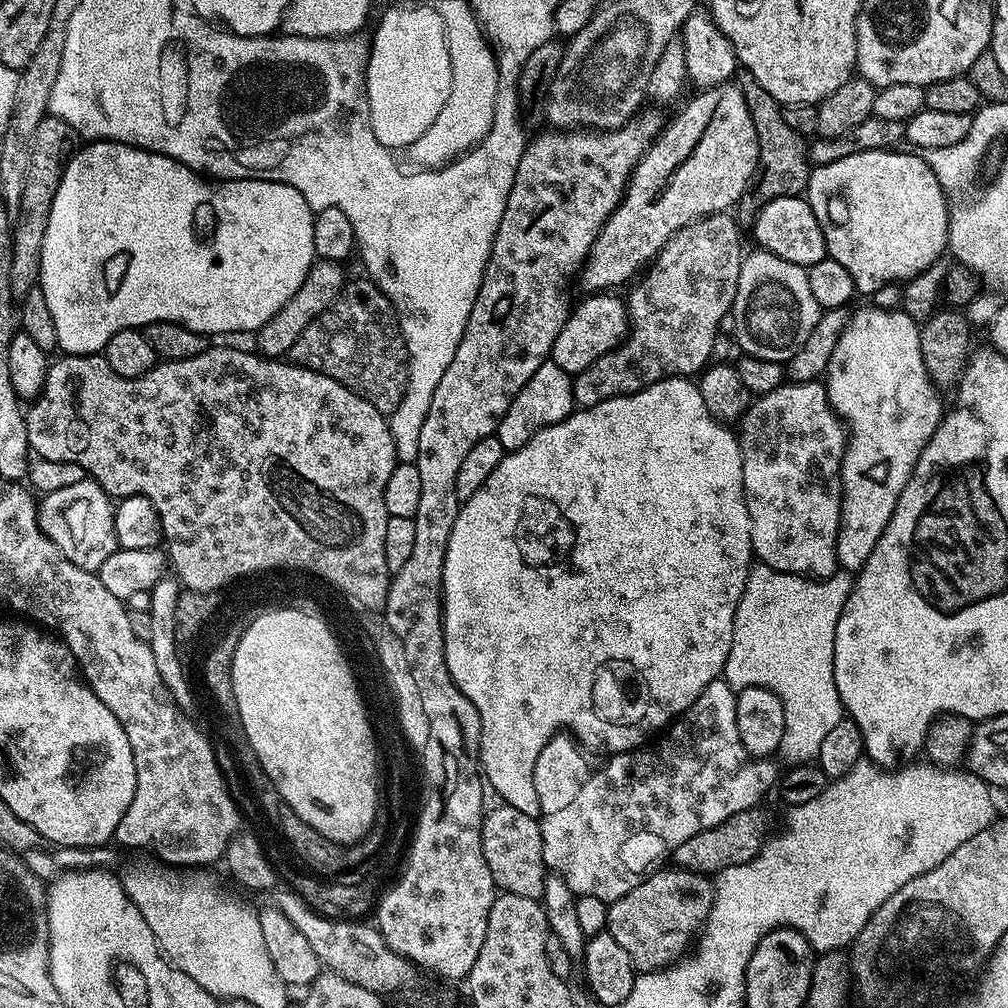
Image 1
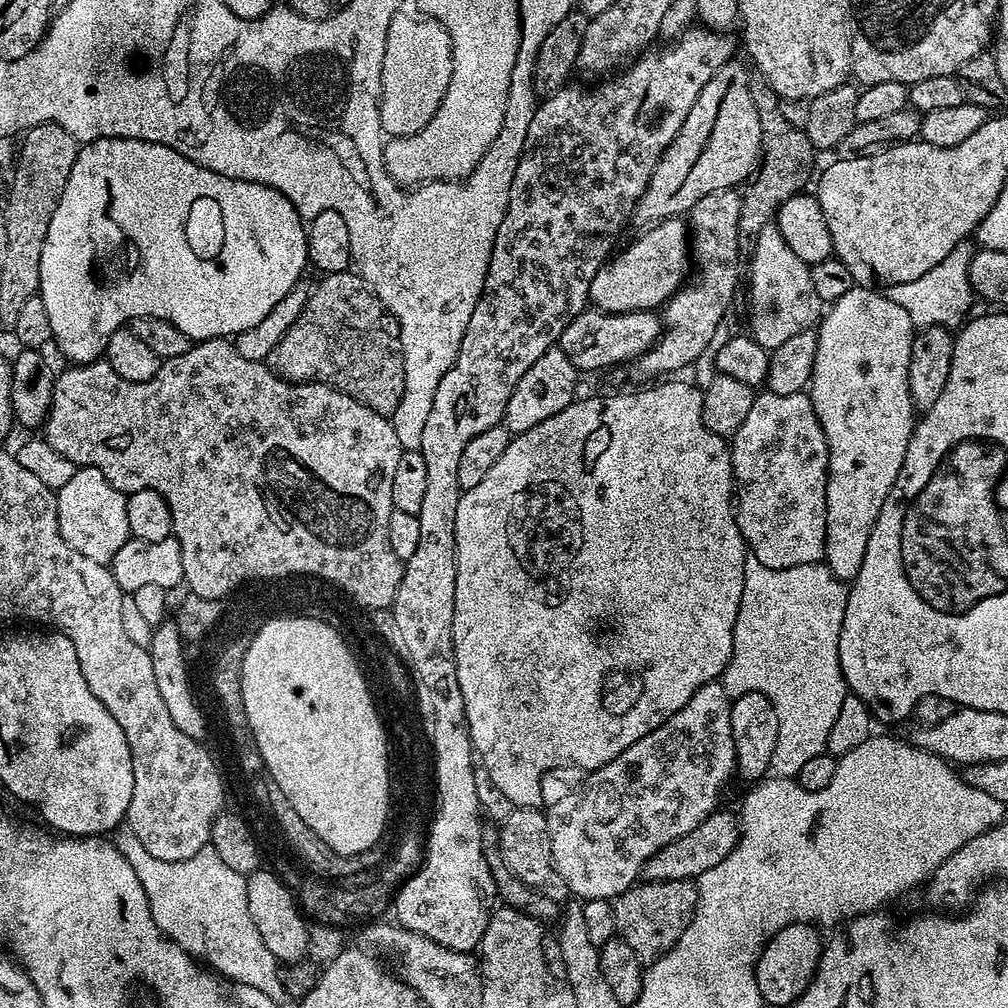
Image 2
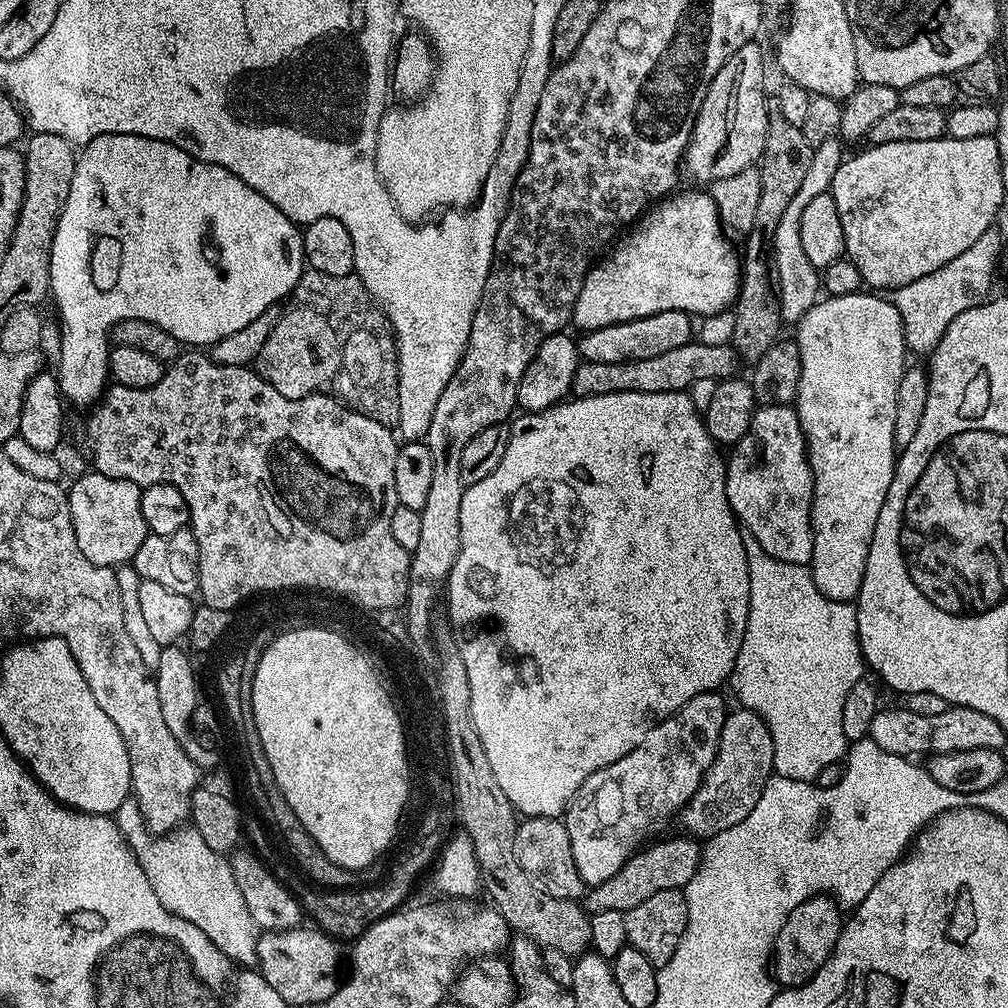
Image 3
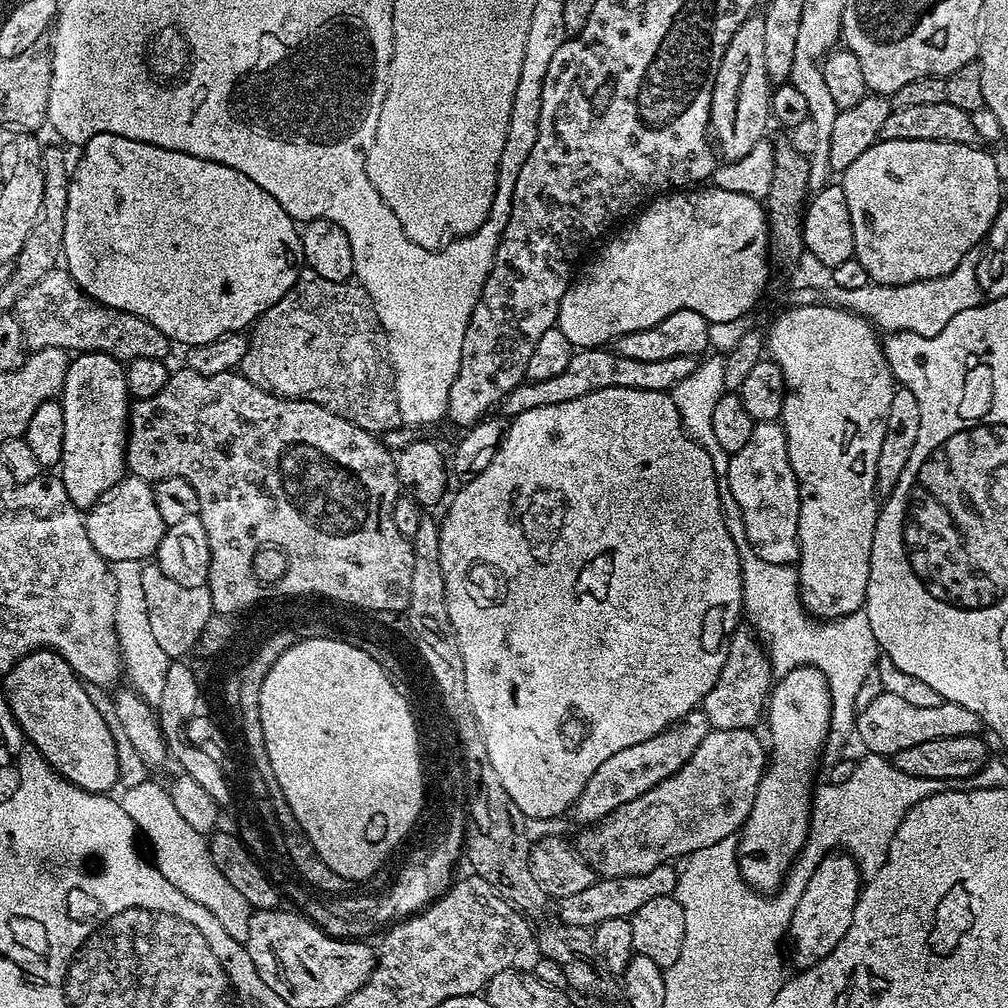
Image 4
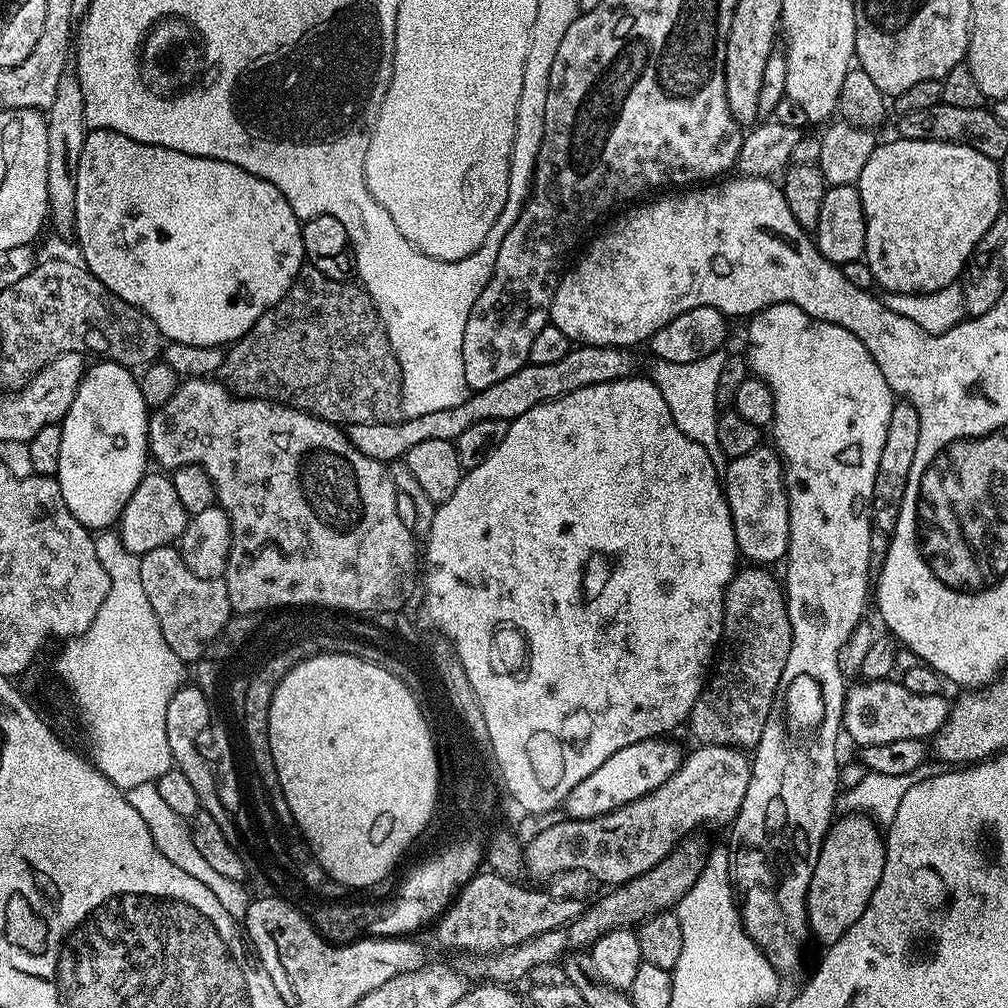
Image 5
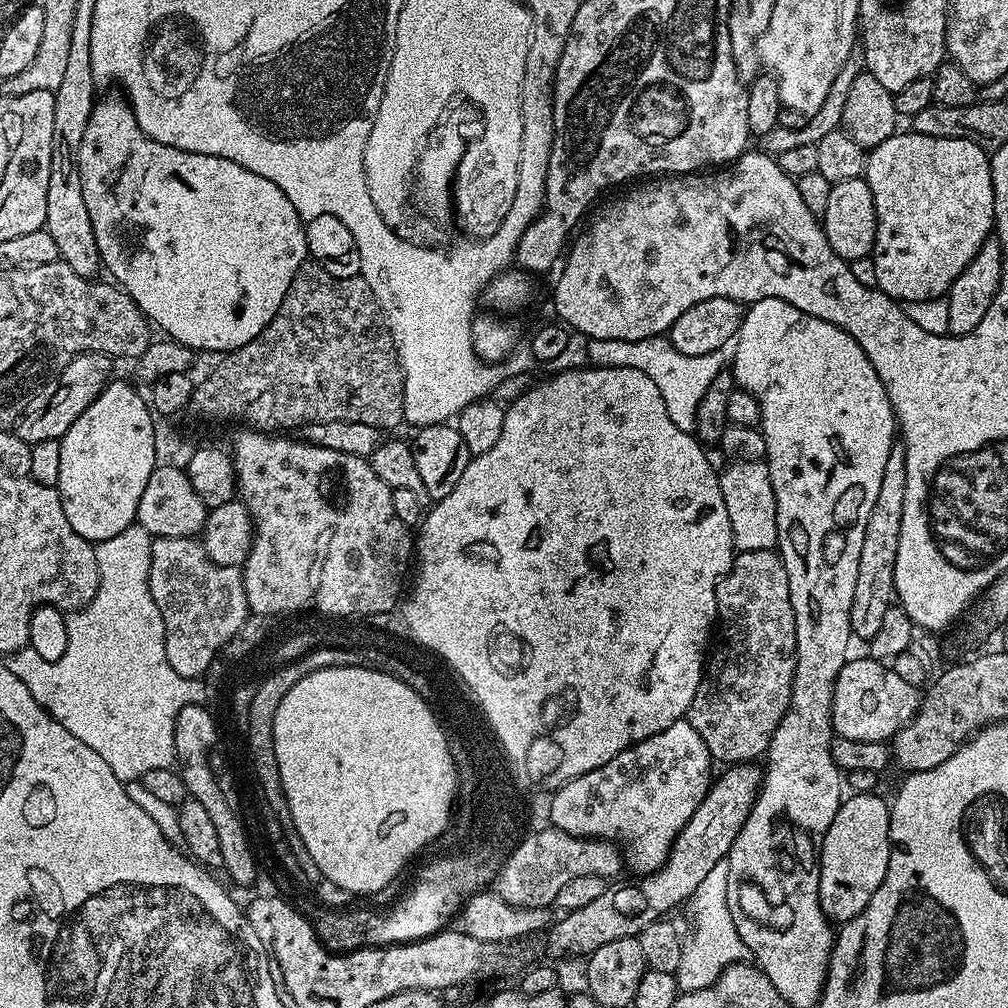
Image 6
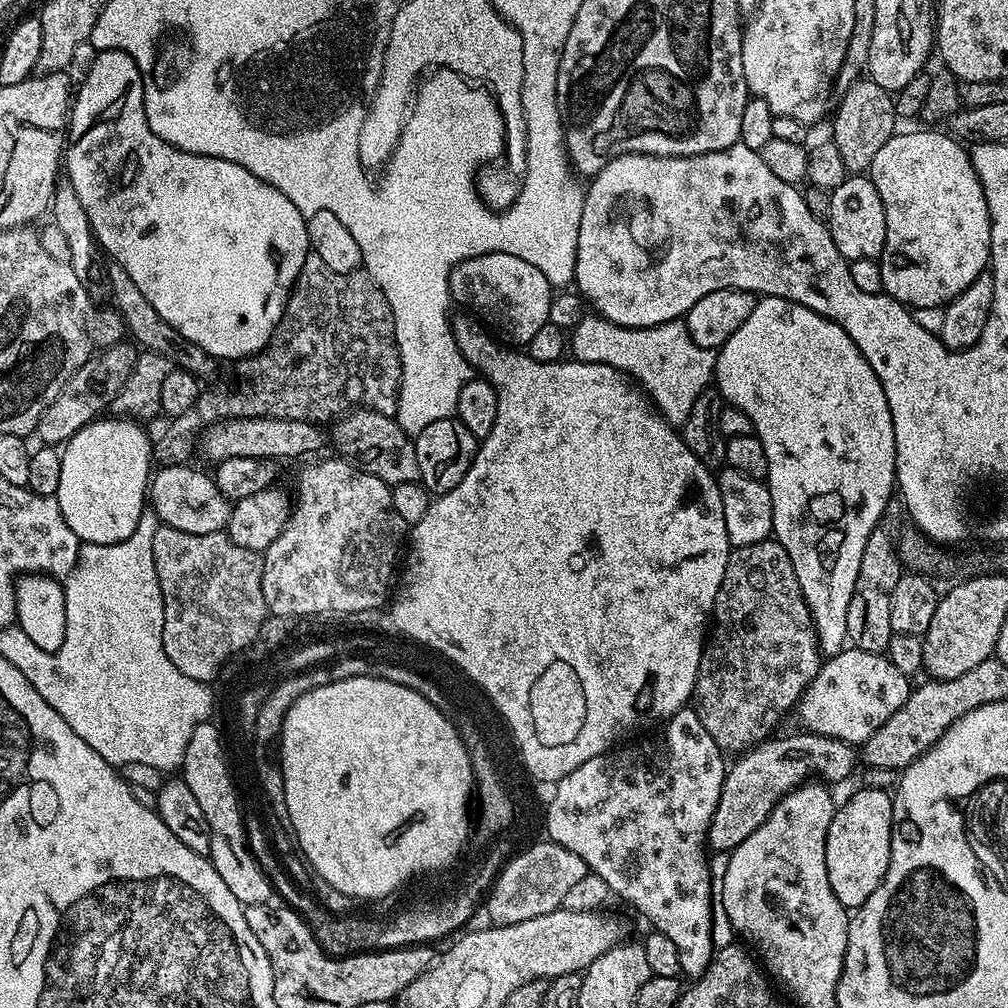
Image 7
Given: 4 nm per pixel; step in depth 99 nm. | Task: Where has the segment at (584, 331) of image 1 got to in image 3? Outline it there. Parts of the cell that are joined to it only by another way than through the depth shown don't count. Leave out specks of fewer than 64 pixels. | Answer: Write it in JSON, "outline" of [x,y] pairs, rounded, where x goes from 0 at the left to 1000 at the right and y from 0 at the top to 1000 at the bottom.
{"outline":[[[657,308],[641,315],[633,315],[609,323],[597,323],[597,327],[580,329],[571,337],[571,346],[575,348],[576,358],[629,359],[650,355],[653,351],[673,347],[673,343],[688,340],[687,320],[688,317],[684,311],[677,308]]]}

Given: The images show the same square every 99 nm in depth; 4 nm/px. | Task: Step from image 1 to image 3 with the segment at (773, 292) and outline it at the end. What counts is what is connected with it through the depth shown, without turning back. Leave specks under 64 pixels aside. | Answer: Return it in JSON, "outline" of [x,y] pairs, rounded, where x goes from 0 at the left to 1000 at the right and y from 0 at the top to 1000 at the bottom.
{"outline":[[[825,136],[815,143],[814,146],[807,148],[806,159],[800,174],[792,185],[791,191],[785,196],[780,210],[776,212],[774,220],[769,225],[764,238],[764,256],[766,259],[766,270],[768,273],[768,284],[770,295],[774,302],[774,314],[784,321],[793,320],[800,308],[810,302],[813,294],[813,273],[813,267],[807,264],[797,247],[796,234],[793,231],[796,211],[800,208],[802,201],[812,193],[820,190],[825,186],[827,173],[837,158],[835,152],[836,144],[830,136]]]}

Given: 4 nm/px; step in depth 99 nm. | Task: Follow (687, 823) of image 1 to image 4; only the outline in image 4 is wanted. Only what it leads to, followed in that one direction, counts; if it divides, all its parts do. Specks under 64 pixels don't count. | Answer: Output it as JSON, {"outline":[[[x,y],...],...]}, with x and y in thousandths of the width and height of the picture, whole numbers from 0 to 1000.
{"outline":[[[691,704],[681,708],[661,724],[649,728],[649,732],[641,732],[641,736],[633,736],[633,740],[621,740],[621,744],[613,744],[609,752],[601,752],[601,756],[597,756],[597,760],[589,764],[585,776],[581,776],[577,788],[571,793],[569,807],[576,813],[576,818],[590,817],[592,813],[597,813],[613,804],[613,800],[641,788],[641,784],[653,780],[653,776],[677,764],[677,760],[685,756],[688,744],[692,744],[696,732],[700,732],[703,724],[700,708]]]}

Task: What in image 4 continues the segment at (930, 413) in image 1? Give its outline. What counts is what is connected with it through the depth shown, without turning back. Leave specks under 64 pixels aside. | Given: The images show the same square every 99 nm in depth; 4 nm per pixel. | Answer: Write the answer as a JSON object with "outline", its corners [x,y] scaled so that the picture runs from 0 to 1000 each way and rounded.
{"outline":[[[796,303],[794,305],[783,305],[783,310],[778,310],[770,318],[766,321],[766,326],[760,329],[760,349],[761,352],[768,358],[771,363],[776,367],[776,371],[780,375],[780,383],[782,384],[782,390],[778,396],[778,412],[776,414],[776,420],[778,422],[778,430],[782,436],[782,449],[784,450],[784,462],[788,466],[790,471],[790,477],[792,478],[792,486],[794,487],[794,505],[792,506],[792,538],[794,539],[794,555],[792,557],[792,566],[794,569],[794,596],[798,599],[798,604],[806,608],[811,613],[828,613],[831,611],[838,611],[844,607],[852,607],[856,604],[857,594],[859,593],[859,581],[861,580],[861,574],[863,573],[863,546],[865,545],[865,539],[867,538],[867,526],[869,525],[869,514],[871,511],[871,492],[869,489],[869,463],[871,462],[871,446],[875,446],[875,431],[879,431],[879,410],[883,407],[883,395],[887,388],[887,378],[885,375],[885,368],[883,363],[879,359],[877,354],[877,343],[874,334],[871,331],[870,326],[866,324],[861,317],[857,314],[850,313],[848,310],[841,309],[835,306],[824,306],[817,303]]]}

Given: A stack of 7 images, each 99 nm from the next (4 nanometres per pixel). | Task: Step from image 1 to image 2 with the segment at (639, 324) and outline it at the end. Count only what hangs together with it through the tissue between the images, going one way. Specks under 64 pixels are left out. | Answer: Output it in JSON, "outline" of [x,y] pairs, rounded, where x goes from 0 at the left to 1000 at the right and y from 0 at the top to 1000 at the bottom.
{"outline":[[[721,187],[708,192],[700,192],[700,196],[693,198],[685,211],[685,234],[688,239],[688,266],[694,269],[694,275],[686,282],[680,281],[674,290],[670,290],[657,306],[657,328],[651,342],[632,357],[626,358],[625,366],[631,373],[651,373],[647,375],[661,375],[671,371],[674,365],[687,361],[702,344],[707,344],[706,336],[730,294],[730,281],[734,278],[734,250],[736,243],[732,232],[732,214],[736,212],[734,190]]]}

